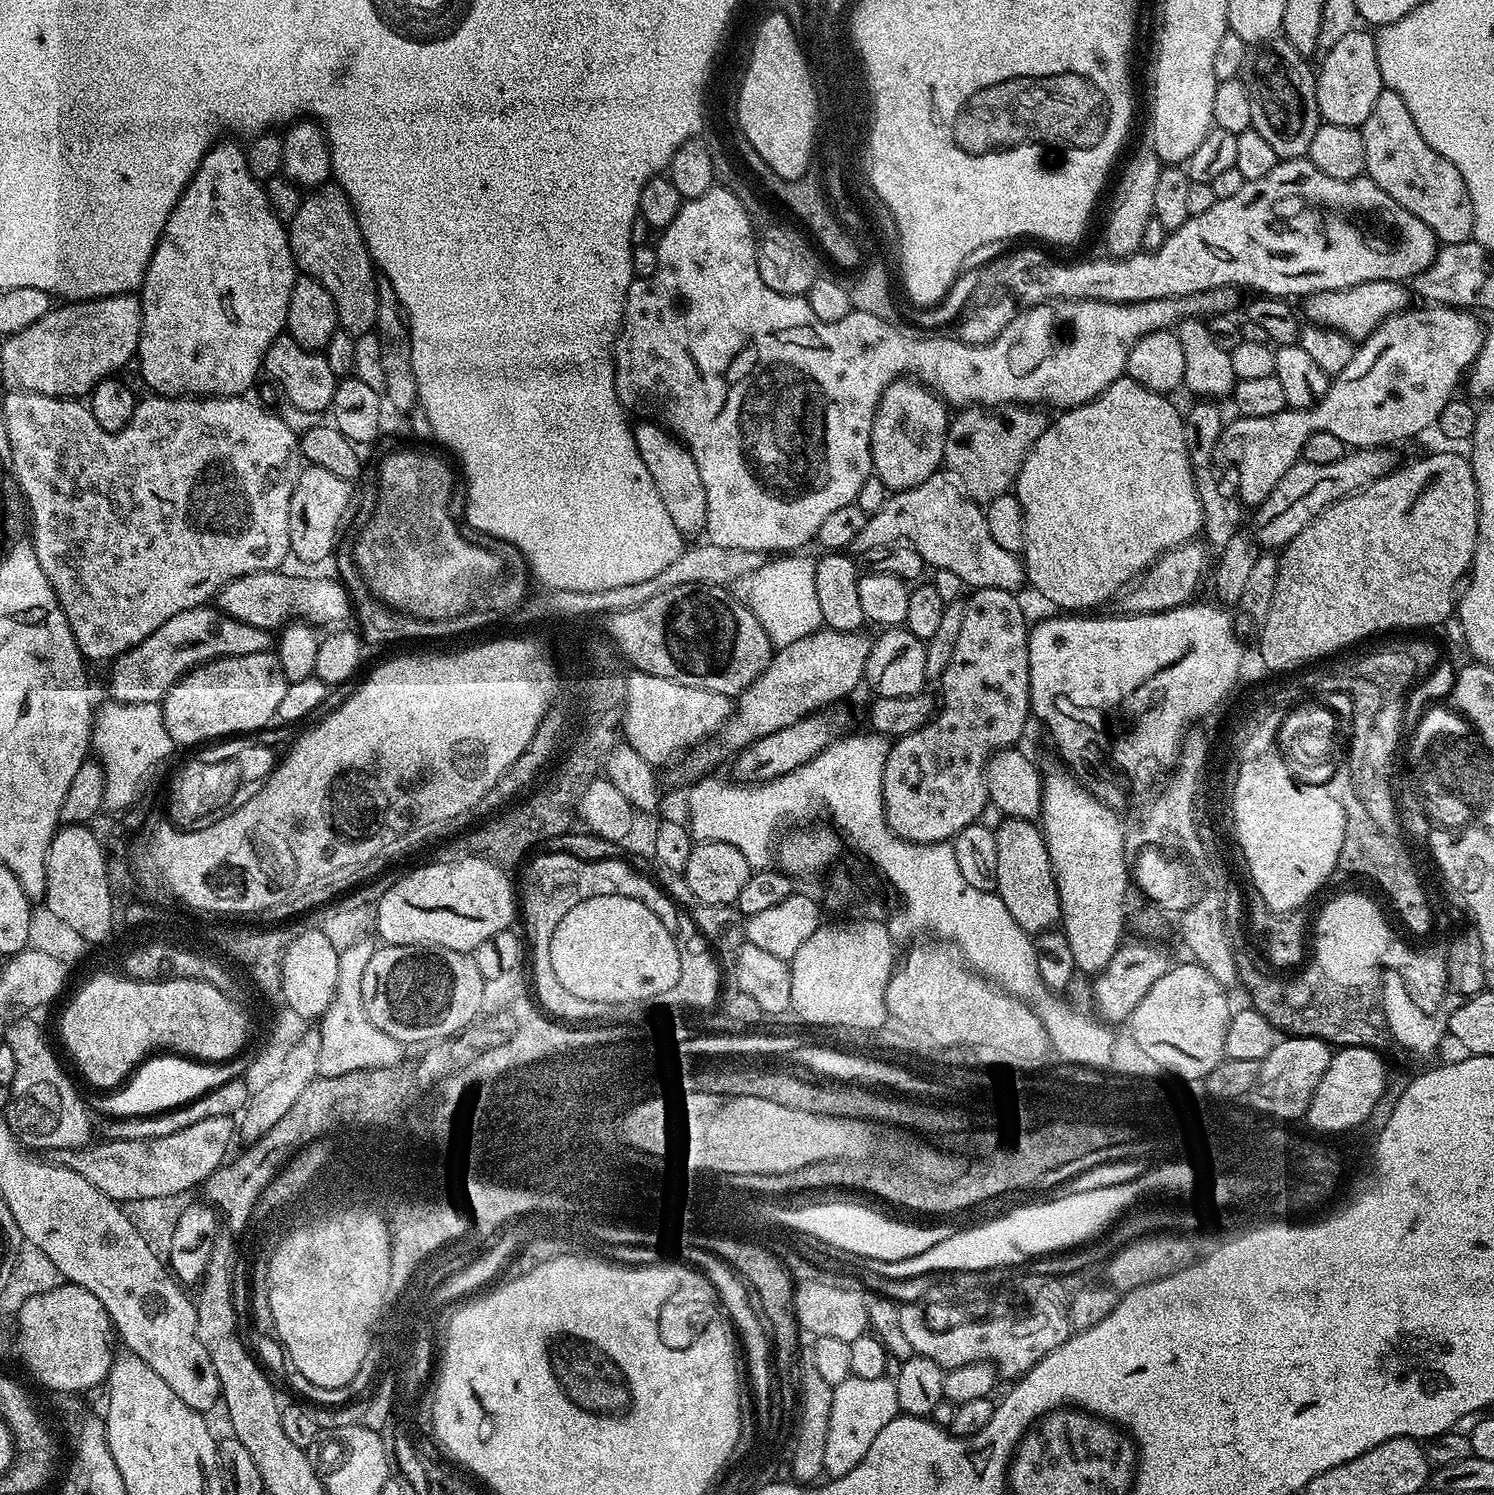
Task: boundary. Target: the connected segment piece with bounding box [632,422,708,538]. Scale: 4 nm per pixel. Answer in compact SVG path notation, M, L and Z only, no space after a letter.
M640 422L632 429L632 437L638 446L638 454L642 454L642 462L650 470L650 478L654 478L654 486L658 486L658 498L662 498L662 506L666 506L666 514L670 514L674 526L678 526L680 535L691 538L703 533L706 529L706 486L702 486L702 474L698 470L698 462L694 462L692 451L683 440L677 438L669 429L659 422Z

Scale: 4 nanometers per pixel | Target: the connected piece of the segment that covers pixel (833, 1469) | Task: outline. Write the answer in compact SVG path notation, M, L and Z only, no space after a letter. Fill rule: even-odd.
M851 1375L846 1382L838 1382L832 1389L830 1402L830 1426L826 1430L825 1473L835 1478L850 1474L866 1454L879 1432L896 1416L901 1415L898 1406L898 1390L895 1379L887 1375L882 1378L858 1378Z

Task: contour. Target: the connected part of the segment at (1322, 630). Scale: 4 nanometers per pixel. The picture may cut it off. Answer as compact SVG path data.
M1436 452L1433 456L1424 456L1405 468L1395 470L1374 481L1361 492L1334 502L1322 514L1318 514L1299 534L1284 545L1278 559L1278 582L1274 590L1274 598L1270 602L1270 610L1262 622L1264 627L1264 660L1272 664L1273 668L1284 668L1284 664L1295 664L1301 660L1304 665L1304 656L1311 656L1314 662L1323 661L1341 650L1355 645L1357 642L1367 641L1375 637L1375 632L1388 634L1391 628L1428 628L1431 624L1443 625L1454 612L1454 597L1461 583L1460 575L1467 573L1472 567L1476 539L1478 538L1478 490L1474 482L1472 465L1467 455L1459 456L1456 452Z

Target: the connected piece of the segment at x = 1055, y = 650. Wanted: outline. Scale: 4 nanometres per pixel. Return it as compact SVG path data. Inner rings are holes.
M1189 602L1172 608L1168 612L1138 612L1135 614L1119 614L1120 616L1100 616L1096 614L1056 614L1041 624L1033 623L1028 633L1028 681L1032 702L1030 712L1044 724L1057 752L1066 762L1065 767L1074 777L1104 804L1113 803L1116 780L1124 780L1128 774L1145 775L1148 769L1156 766L1160 756L1158 747L1162 738L1173 739L1184 723L1184 717L1199 716L1212 705L1225 702L1233 695L1241 665L1241 647L1238 644L1237 625L1232 625L1232 616L1227 607L1219 603L1196 604Z

